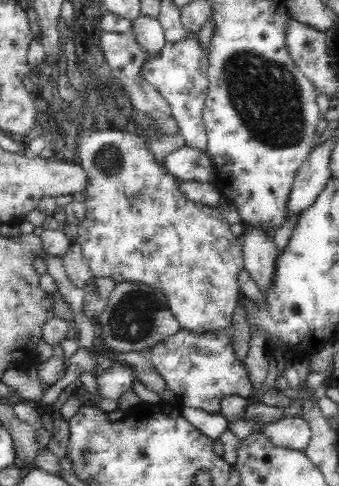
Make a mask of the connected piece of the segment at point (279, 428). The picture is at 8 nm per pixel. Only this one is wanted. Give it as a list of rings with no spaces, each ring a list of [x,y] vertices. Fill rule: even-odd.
[[[284,416],[277,422],[265,423],[258,432],[265,433],[267,441],[275,447],[289,450],[303,451],[311,438],[309,425],[299,416]]]

